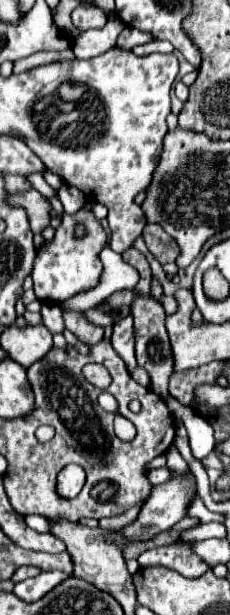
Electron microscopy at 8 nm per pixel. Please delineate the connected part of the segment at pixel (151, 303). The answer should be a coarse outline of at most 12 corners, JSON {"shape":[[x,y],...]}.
{"shape":[[136,248],[122,258],[140,274],[132,302],[136,360],[152,390],[168,396],[174,372],[166,312],[150,292],[150,264]]}

